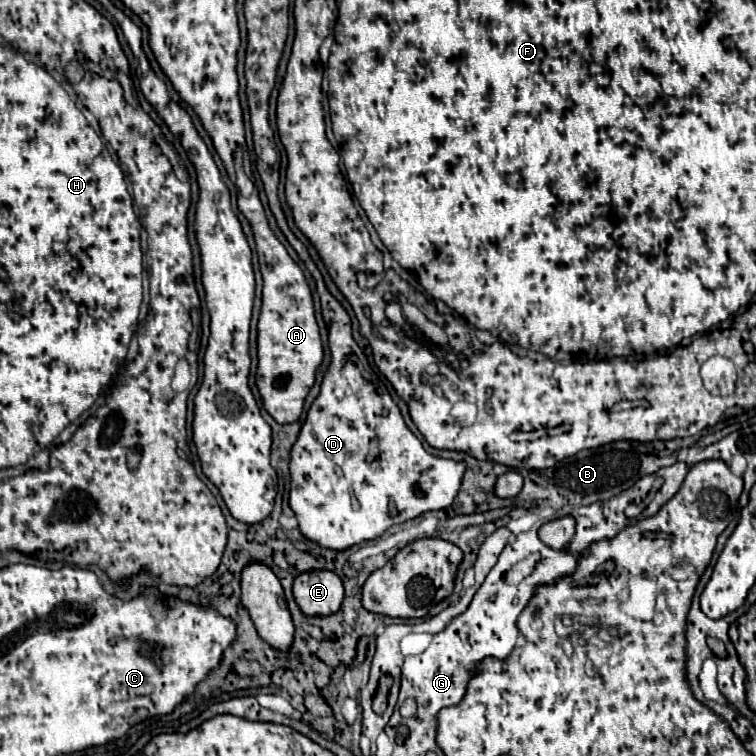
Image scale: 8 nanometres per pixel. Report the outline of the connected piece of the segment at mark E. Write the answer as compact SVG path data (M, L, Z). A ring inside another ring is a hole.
M310 570L296 576L294 598L306 616L328 616L340 610L344 586L330 570Z

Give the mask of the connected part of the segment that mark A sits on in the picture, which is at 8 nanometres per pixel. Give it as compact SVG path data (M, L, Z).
M258 191L252 192L252 196L248 198L238 196L238 208L252 226L260 272L264 278L262 312L258 320L256 386L260 390L264 408L278 424L296 422L304 410L304 400L316 380L316 370L324 358L310 286L300 266L290 258L284 244L268 228Z

